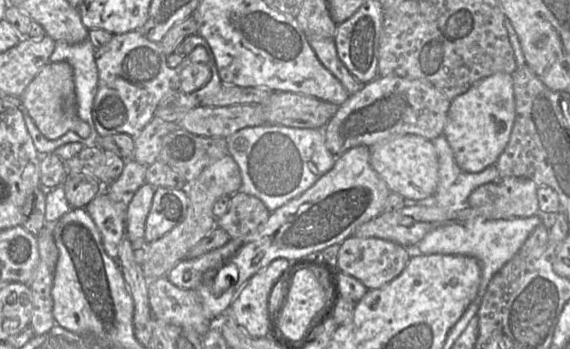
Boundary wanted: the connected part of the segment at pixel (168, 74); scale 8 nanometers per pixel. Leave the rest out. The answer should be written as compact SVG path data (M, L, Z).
M140 31L114 34L106 45L95 50L94 58L98 86L92 117L100 137L126 133L135 138L154 117L154 111L164 96L196 91L211 77L209 57L204 47L195 47L178 66L170 68L160 42L148 40Z

